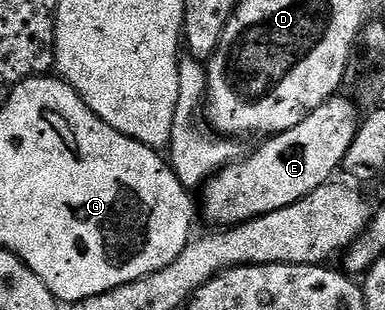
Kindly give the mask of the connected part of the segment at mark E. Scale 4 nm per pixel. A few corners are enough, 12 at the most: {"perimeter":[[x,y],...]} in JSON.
{"perimeter":[[341,97],[217,171],[213,228],[279,212],[342,169],[359,125]]}

